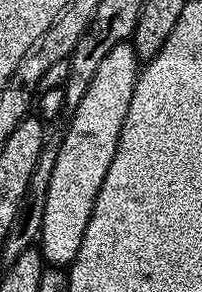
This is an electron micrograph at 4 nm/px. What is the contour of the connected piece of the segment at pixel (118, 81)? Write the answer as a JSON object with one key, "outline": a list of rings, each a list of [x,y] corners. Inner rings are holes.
{"outline":[[[133,44],[112,47],[112,51],[100,59],[100,67],[96,67],[92,87],[88,87],[84,99],[80,99],[78,106],[69,114],[70,126],[62,137],[62,145],[57,146],[56,167],[52,167],[52,179],[44,199],[44,223],[37,240],[47,266],[69,266],[76,259],[76,251],[80,251],[80,239],[84,239],[90,209],[96,203],[96,195],[100,195],[100,183],[104,183],[108,167],[112,167],[112,155],[116,155],[120,131],[136,95],[135,90],[130,88],[137,81],[139,84],[138,65],[140,58]]]}

